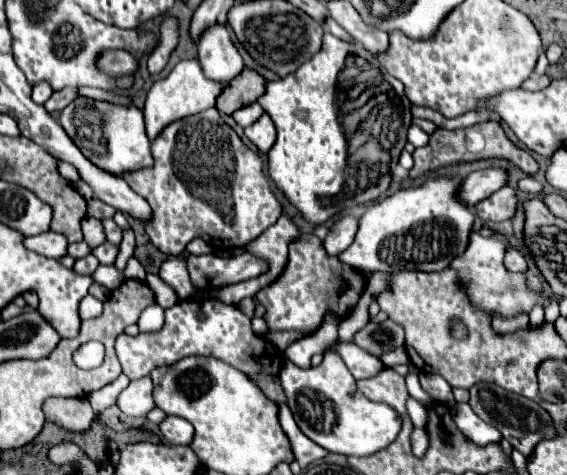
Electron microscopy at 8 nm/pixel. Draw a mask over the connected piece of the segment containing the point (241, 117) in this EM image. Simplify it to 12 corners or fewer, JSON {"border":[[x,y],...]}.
{"border":[[258,102],[236,110],[232,118],[238,126],[248,128],[264,110]]}

